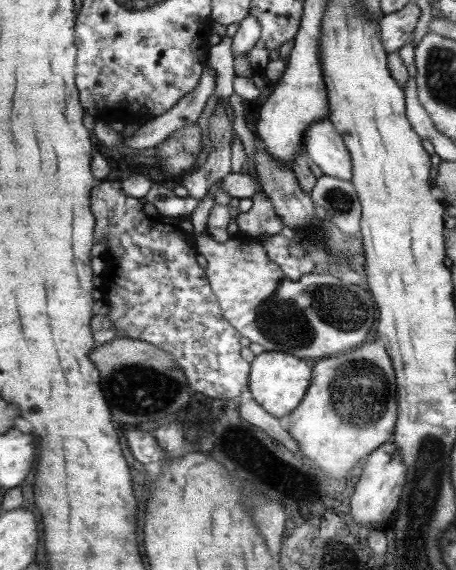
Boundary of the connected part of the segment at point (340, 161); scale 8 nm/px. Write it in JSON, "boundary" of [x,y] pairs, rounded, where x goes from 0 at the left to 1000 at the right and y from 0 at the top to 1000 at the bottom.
{"boundary":[[[721,209],[680,216],[662,246],[680,284],[693,288],[711,307],[757,318],[774,314],[770,268],[748,232],[739,230]]]}

